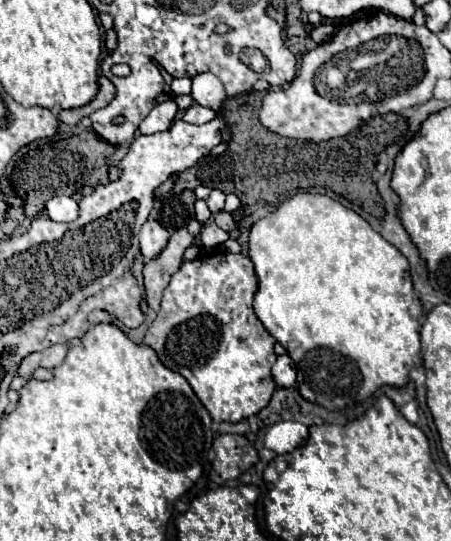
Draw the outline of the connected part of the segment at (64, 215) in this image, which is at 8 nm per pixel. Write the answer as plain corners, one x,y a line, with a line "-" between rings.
57,195
47,201
47,215
49,215
49,219
53,219
57,223
69,223
69,221
77,219
79,205
73,197

